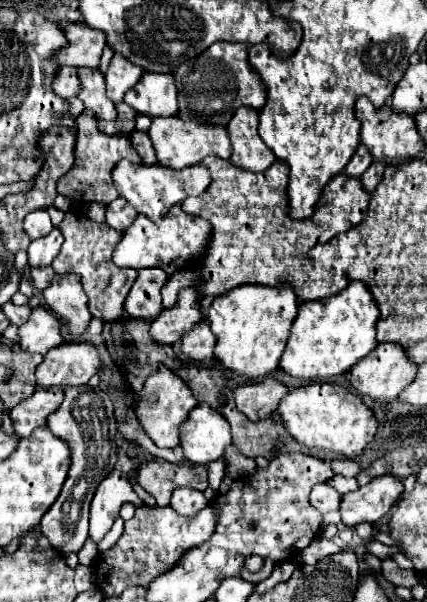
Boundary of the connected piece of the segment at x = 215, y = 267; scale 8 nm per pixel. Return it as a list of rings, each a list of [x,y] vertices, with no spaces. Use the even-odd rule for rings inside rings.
[[[208,156],[202,160],[210,172],[212,172],[212,184],[210,188],[206,188],[206,192],[199,198],[189,196],[182,202],[182,209],[189,215],[200,216],[210,220],[214,232],[212,232],[212,240],[210,240],[210,248],[208,254],[204,258],[204,264],[200,268],[200,274],[196,272],[176,272],[172,278],[168,278],[168,284],[164,284],[162,288],[162,308],[170,308],[172,304],[176,304],[178,300],[178,292],[182,288],[194,286],[204,298],[214,298],[220,296],[236,286],[242,284],[266,284],[266,286],[278,286],[282,282],[290,284],[294,288],[294,292],[298,294],[298,298],[304,300],[316,300],[316,298],[326,298],[332,294],[338,294],[340,290],[344,290],[350,282],[350,278],[342,272],[342,270],[334,270],[334,268],[324,268],[322,264],[314,262],[310,258],[310,248],[316,244],[318,234],[316,234],[316,226],[312,224],[312,220],[292,220],[288,218],[288,164],[282,160],[276,160],[270,168],[266,168],[264,172],[248,172],[242,170],[238,166],[234,166],[230,160],[222,160],[218,156]]]

